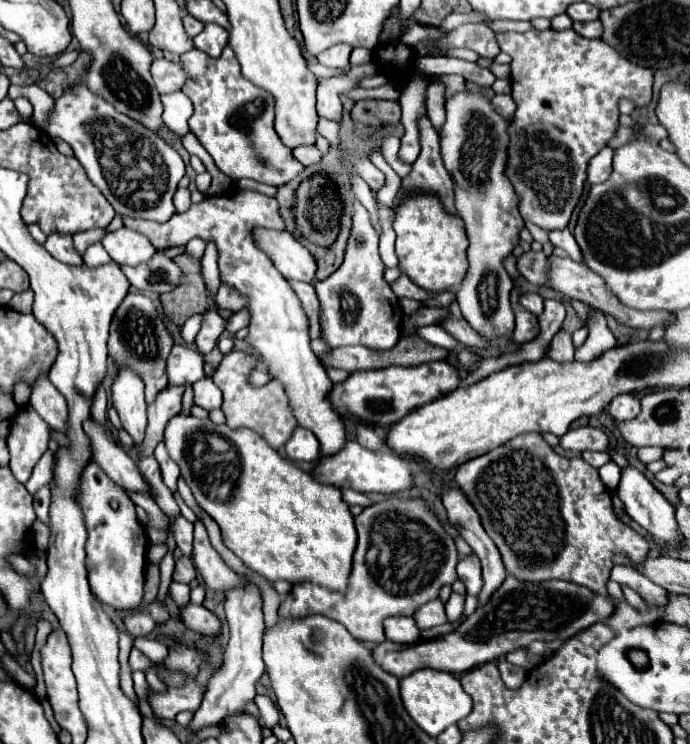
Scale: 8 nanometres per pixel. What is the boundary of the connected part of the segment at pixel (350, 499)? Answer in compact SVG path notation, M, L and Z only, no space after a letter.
M341 490L343 492L343 498L345 498L345 502L347 504L359 504L359 506L369 506L369 504L373 504L365 494L361 494L361 492L355 492L355 490Z

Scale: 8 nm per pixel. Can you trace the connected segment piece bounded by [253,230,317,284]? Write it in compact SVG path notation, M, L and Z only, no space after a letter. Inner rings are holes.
M255 230L253 236L255 236L257 246L269 254L275 268L287 280L299 280L299 282L307 282L307 284L313 282L313 274L317 270L315 258L287 230L285 232Z

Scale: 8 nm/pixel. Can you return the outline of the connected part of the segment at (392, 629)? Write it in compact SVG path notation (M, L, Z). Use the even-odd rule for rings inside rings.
M393 616L385 620L385 636L397 644L415 644L421 640L421 630L411 616Z

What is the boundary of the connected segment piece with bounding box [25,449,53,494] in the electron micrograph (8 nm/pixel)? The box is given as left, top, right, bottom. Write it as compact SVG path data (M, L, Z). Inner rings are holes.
M48 449L39 462L35 465L31 477L25 484L28 492L34 494L41 487L45 486L51 481L53 477L52 473L53 455L50 449Z

